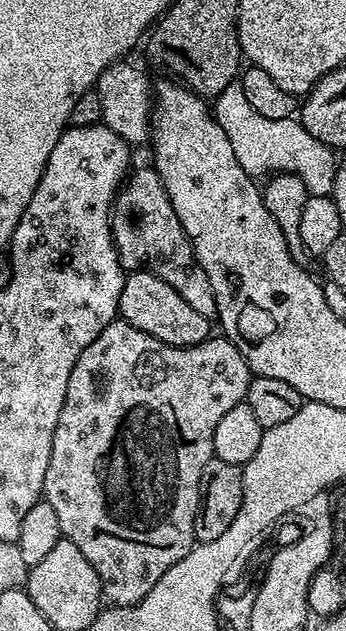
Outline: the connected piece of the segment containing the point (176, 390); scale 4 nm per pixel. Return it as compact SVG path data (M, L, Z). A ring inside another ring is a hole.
M115 319L82 350L78 362L74 362L74 370L70 370L70 382L66 382L66 398L62 402L62 414L58 414L58 426L54 430L54 442L50 450L50 466L46 466L46 478L44 479L43 500L54 506L58 514L58 526L60 535L65 540L74 542L78 550L94 566L94 570L100 579L100 591L103 599L109 605L117 608L129 608L132 604L140 604L154 586L158 586L158 578L166 574L174 562L182 562L186 554L196 547L196 517L200 514L200 483L202 482L202 470L206 470L206 462L214 457L214 429L218 422L234 406L245 403L248 395L248 383L252 381L253 373L248 371L246 358L226 338L209 338L200 344L189 348L170 346L134 326L130 326L122 319Z

